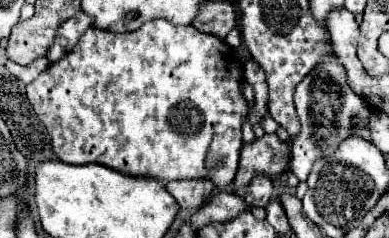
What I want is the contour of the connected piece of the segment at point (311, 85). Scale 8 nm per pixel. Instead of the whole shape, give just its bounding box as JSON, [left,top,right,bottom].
[290,51,370,181]

